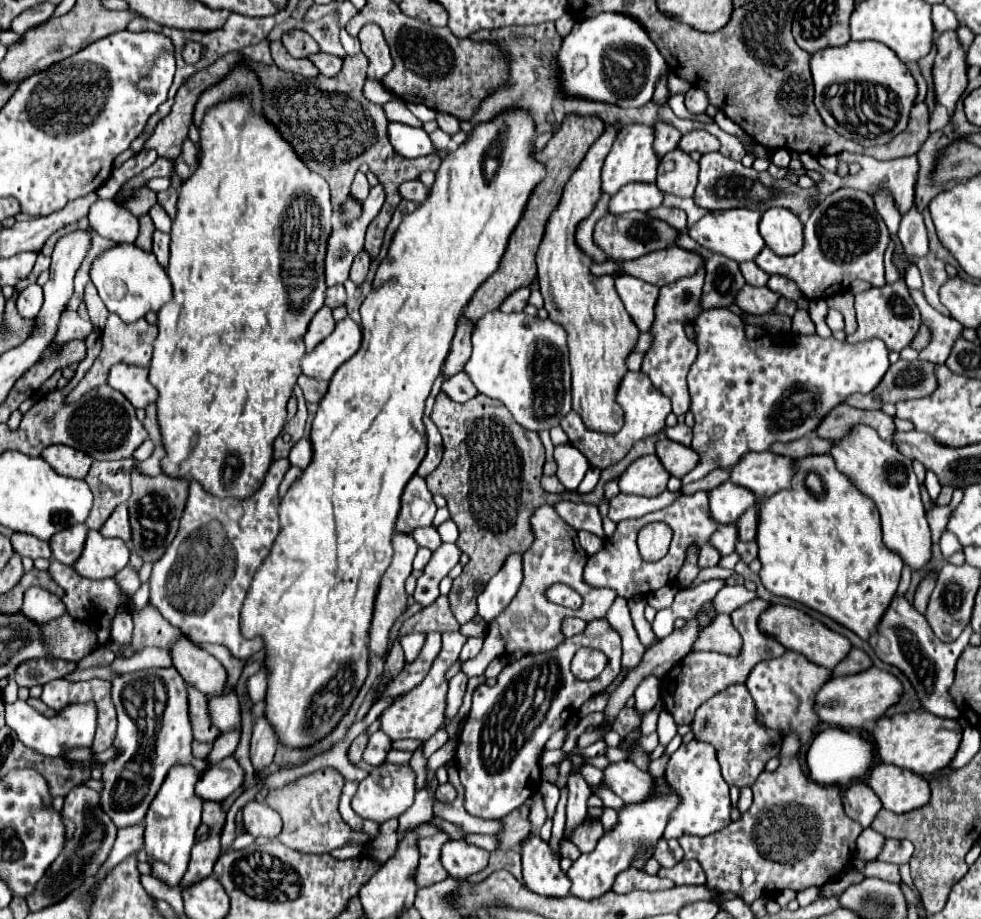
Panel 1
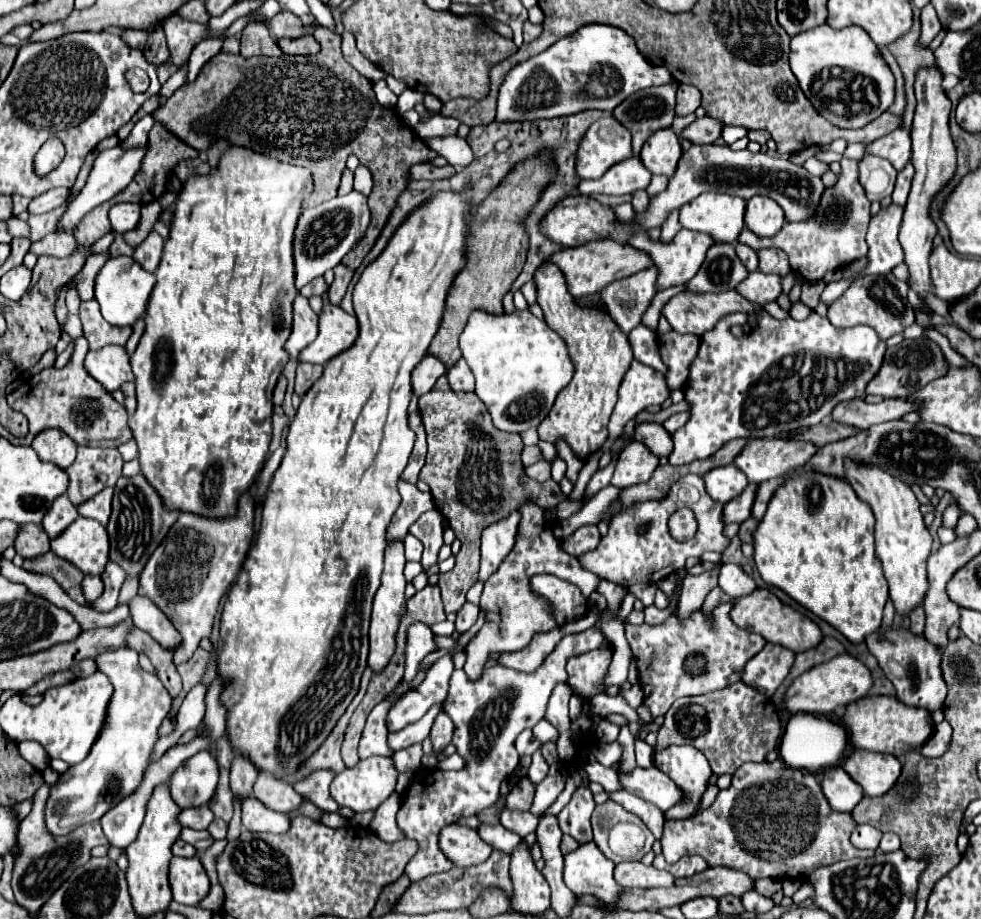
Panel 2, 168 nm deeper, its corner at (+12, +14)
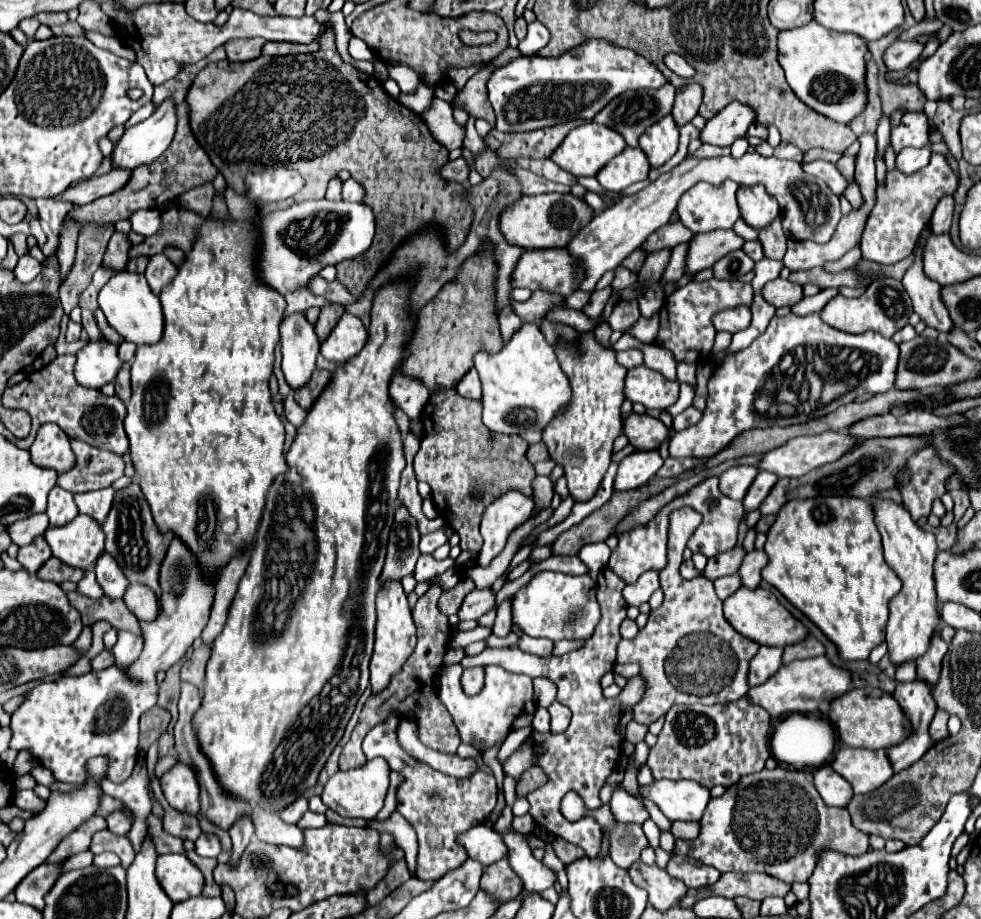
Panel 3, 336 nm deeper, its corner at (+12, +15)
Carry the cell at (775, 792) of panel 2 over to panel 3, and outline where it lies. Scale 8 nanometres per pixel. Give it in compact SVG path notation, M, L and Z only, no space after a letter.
M777 766L775 770L763 768L757 774L741 776L741 780L725 790L723 796L711 798L703 818L699 836L693 840L675 838L673 854L691 856L719 872L765 872L783 882L807 882L813 868L819 862L821 852L841 852L851 856L861 856L869 850L869 836L851 824L847 808L829 808L819 792L815 790L813 778L803 770L785 770Z

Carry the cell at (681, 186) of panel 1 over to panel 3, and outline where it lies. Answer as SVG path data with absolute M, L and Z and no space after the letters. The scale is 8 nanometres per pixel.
M667 116L667 120L659 120L659 124L653 124L639 140L641 150L647 154L651 168L663 166L679 146L679 128L673 120L673 116Z

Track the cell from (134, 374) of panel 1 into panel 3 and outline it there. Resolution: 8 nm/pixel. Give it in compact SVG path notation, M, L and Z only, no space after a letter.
M105 340L89 342L85 348L77 352L75 378L83 386L99 390L115 380L121 366L123 360L119 358L115 344Z

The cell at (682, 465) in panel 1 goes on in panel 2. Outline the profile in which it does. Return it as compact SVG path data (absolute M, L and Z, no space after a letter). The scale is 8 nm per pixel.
M645 421L645 423L639 423L635 427L635 441L647 445L657 457L665 457L671 453L671 447L673 447L673 439L671 439L671 433L659 425L659 423L651 423L651 421Z

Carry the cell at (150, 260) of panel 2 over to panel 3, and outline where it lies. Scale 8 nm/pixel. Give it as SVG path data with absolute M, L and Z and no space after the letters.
M153 254L145 268L145 278L155 294L159 294L161 288L167 286L171 276L175 274L177 274L177 266L165 254Z

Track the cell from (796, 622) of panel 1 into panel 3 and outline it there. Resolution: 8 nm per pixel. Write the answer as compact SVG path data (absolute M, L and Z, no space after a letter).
M739 588L723 604L725 604L727 622L739 634L755 640L757 644L785 648L785 646L791 646L791 644L797 644L797 642L805 640L805 636L809 634L807 628L785 606L781 606L779 600L775 598L775 594L771 594L769 590L763 590L763 588L755 588L755 590Z

